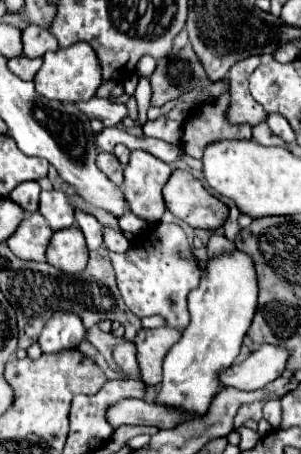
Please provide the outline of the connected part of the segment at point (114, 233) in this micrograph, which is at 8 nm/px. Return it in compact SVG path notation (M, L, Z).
M104 227L104 243L110 251L126 251L130 247L130 241L124 237L122 229Z

